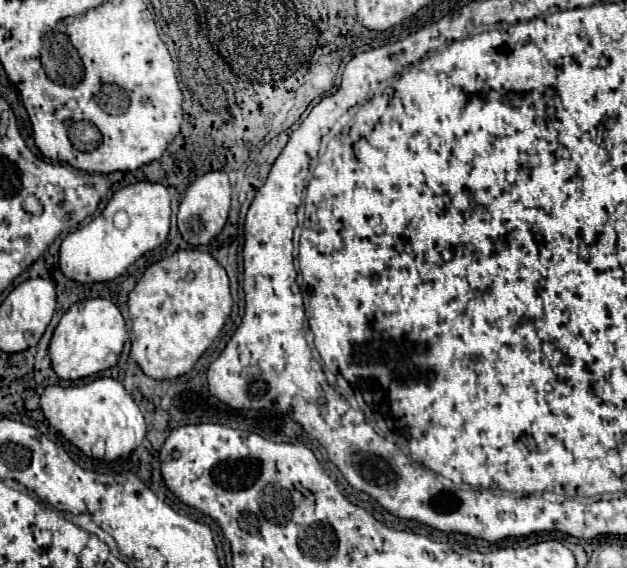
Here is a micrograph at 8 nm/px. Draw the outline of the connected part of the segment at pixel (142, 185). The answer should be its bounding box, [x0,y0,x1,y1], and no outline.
[60,181,170,283]

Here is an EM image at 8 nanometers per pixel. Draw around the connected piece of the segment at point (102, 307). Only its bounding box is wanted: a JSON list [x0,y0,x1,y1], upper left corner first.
[48,299,128,379]

